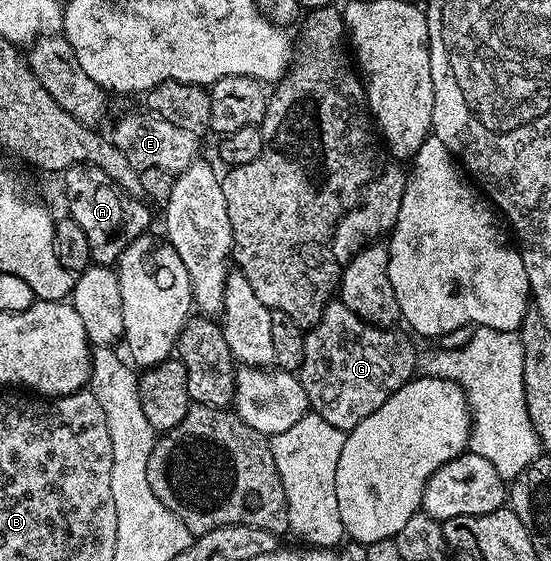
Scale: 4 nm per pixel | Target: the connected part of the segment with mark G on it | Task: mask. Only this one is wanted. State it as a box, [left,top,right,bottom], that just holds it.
[296,302,415,433]

